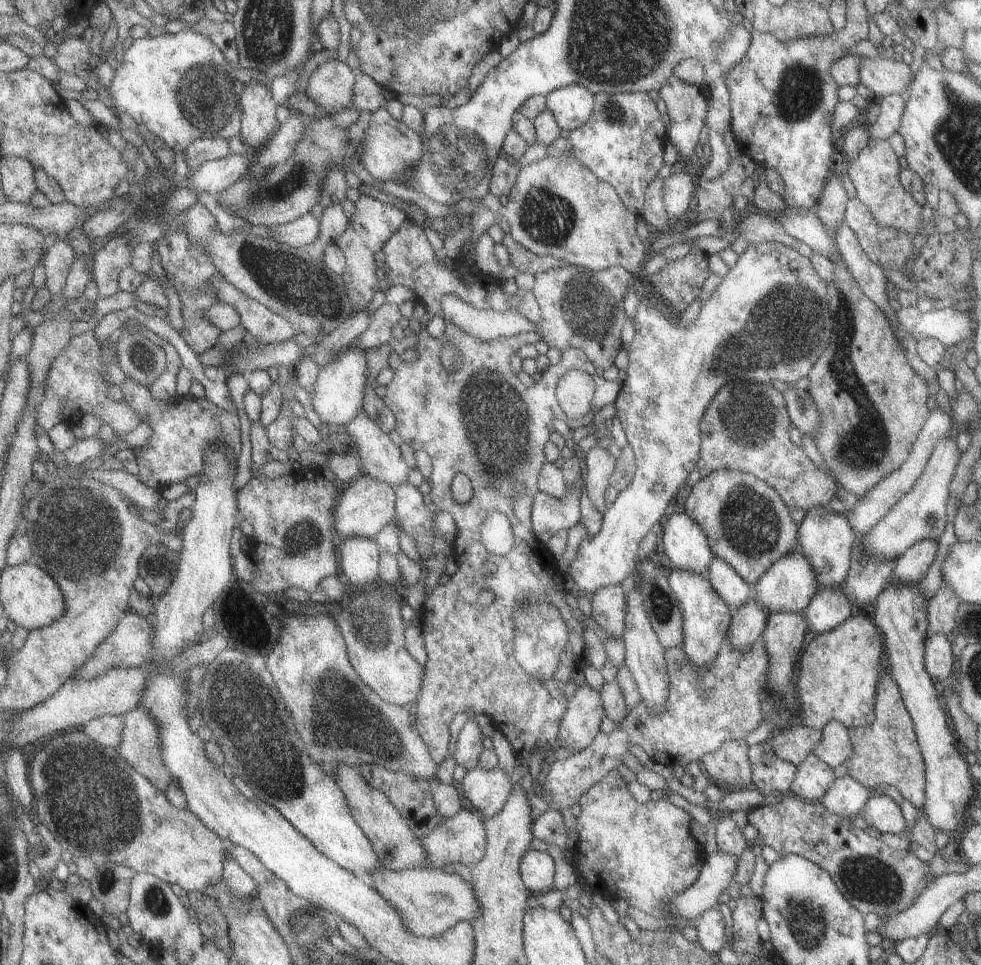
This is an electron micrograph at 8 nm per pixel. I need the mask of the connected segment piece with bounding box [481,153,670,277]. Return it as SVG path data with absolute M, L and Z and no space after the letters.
M564 153L554 157L547 154L537 162L519 169L506 206L500 204L492 194L485 194L481 204L494 211L496 215L500 214L501 220L508 220L512 238L530 252L537 255L550 255L560 259L566 265L584 267L593 271L620 265L636 277L638 272L640 274L644 272L646 260L651 256L649 244L636 234L636 222L640 222L642 216L654 233L662 232L660 228L670 222L663 203L664 181L665 179L658 174L647 184L641 212L636 214L628 210L611 184L600 180L587 166L581 165L581 162L572 155L567 156Z

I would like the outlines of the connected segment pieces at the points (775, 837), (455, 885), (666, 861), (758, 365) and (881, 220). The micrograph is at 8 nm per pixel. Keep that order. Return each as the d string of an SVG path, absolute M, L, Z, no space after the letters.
M788 795L782 802L757 806L747 812L747 822L758 830L755 844L771 846L780 855L795 854L816 863L825 870L842 896L852 903L862 914L875 914L893 917L910 908L934 880L926 861L920 860L910 849L895 849L884 843L879 836L872 837L863 829L851 825L851 818L831 813L820 801L807 801L793 795Z
M382 866L373 872L370 883L397 907L408 930L419 937L441 937L459 922L473 921L479 915L479 902L472 882L446 869L417 866L395 871Z
M617 769L611 770L584 792L579 803L581 812L575 820L579 841L572 851L572 865L581 879L581 884L589 887L590 882L592 886L595 883L598 890L606 888L610 896L624 898L628 906L639 908L657 918L666 917L667 902L696 882L706 857L703 845L690 833L690 820L693 820L690 814L670 803L666 796L656 801L651 799L646 803L638 803Z
M761 242L749 243L744 254L739 256L738 261L734 266L729 268L728 273L723 276L720 285L714 290L710 299L704 302L701 306L700 314L689 328L682 328L678 324L679 320L674 320L670 316L664 316L664 312L660 312L658 305L659 302L654 300L651 294L642 288L638 292L639 300L636 310L636 317L634 318L634 327L636 330L633 342L628 348L629 366L627 375L620 391L618 398L615 400L616 414L620 420L624 435L628 444L633 448L635 454L636 470L632 482L627 489L624 489L618 494L615 502L607 505L602 517L602 526L596 536L592 538L586 537L579 544L574 560L571 560L566 574L572 576L572 580L576 582L582 590L587 590L589 596L600 587L615 585L621 583L630 572L637 573L639 571L639 562L637 560L637 550L640 542L645 540L646 536L651 533L652 526L656 522L660 523L670 500L676 496L680 491L680 486L688 478L688 475L695 468L696 461L699 459L699 450L701 447L701 430L699 424L704 416L705 410L712 400L712 397L728 382L729 378L744 379L753 383L770 383L772 380L780 380L780 382L787 382L789 385L796 383L800 378L804 378L810 372L810 369L816 364L816 360L824 352L825 347L831 343L833 337L833 314L828 306L827 301L827 282L820 278L820 275L814 270L809 257L798 253L797 249L784 246L777 242Z
M884 140L870 142L853 158L848 169L848 175L856 188L856 198L860 199L873 214L879 226L903 230L914 236L921 218L922 207L912 198L912 195L900 184L898 165L899 156L892 146Z

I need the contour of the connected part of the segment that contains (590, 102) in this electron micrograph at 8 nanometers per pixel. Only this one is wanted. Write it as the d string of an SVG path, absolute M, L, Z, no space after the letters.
M569 84L547 94L546 109L552 112L553 117L562 130L573 131L582 126L592 114L594 108L594 95L581 84Z

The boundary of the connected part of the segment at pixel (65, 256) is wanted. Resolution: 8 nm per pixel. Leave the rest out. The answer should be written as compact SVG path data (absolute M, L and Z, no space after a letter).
M58 239L44 258L48 288L56 295L64 292L73 264L77 259L76 249L71 242Z

